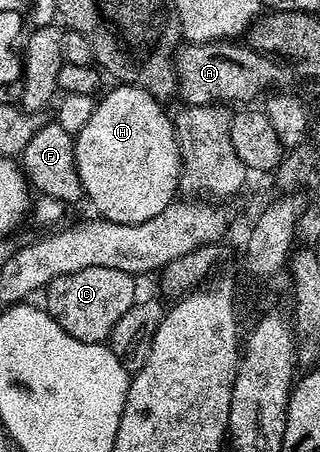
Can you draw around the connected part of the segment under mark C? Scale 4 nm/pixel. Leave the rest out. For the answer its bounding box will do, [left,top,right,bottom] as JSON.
[45,266,137,343]

